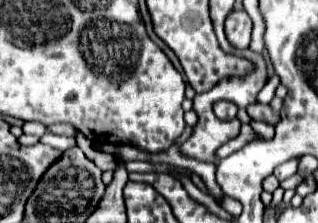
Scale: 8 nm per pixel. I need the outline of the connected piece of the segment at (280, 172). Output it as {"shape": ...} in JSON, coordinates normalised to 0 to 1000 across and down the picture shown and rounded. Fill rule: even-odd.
{"shape":[[[915,717],[915,726],[903,726],[903,735],[884,735],[877,753],[865,753],[858,780],[887,812],[934,771],[934,735],[940,735],[940,717]]]}

